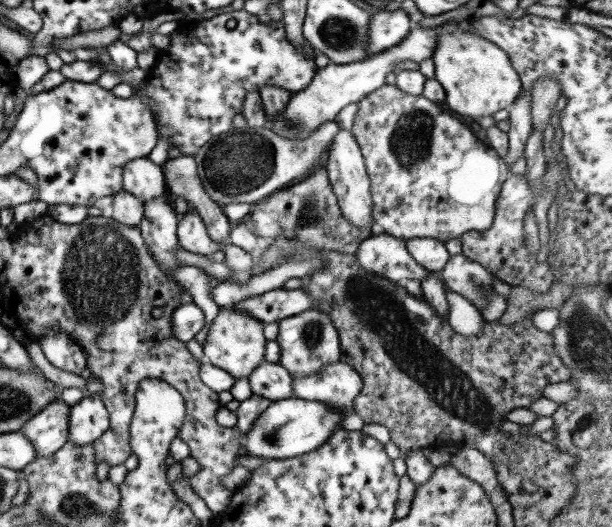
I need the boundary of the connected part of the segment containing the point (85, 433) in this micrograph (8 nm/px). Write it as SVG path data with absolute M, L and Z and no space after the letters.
M84 396L69 410L68 441L86 445L96 441L109 428L109 411L101 396Z

